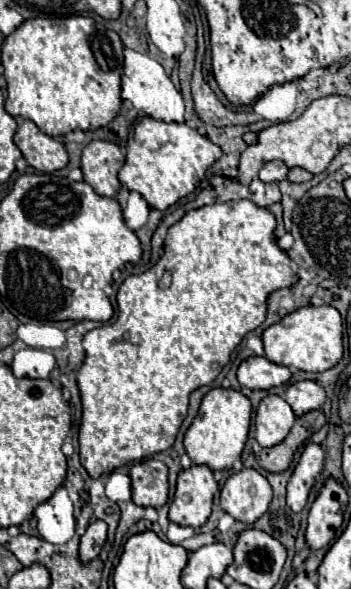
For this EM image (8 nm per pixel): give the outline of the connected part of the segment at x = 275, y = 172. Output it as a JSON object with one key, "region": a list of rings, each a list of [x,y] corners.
{"region":[[[270,161],[260,169],[260,181],[264,183],[278,183],[288,177],[288,167],[282,161]]]}

